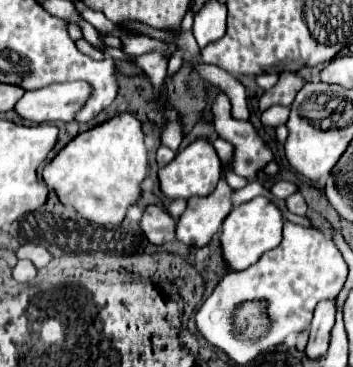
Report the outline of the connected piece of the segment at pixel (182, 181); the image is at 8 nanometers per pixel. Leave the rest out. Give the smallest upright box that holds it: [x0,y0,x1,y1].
[159,139,221,199]

